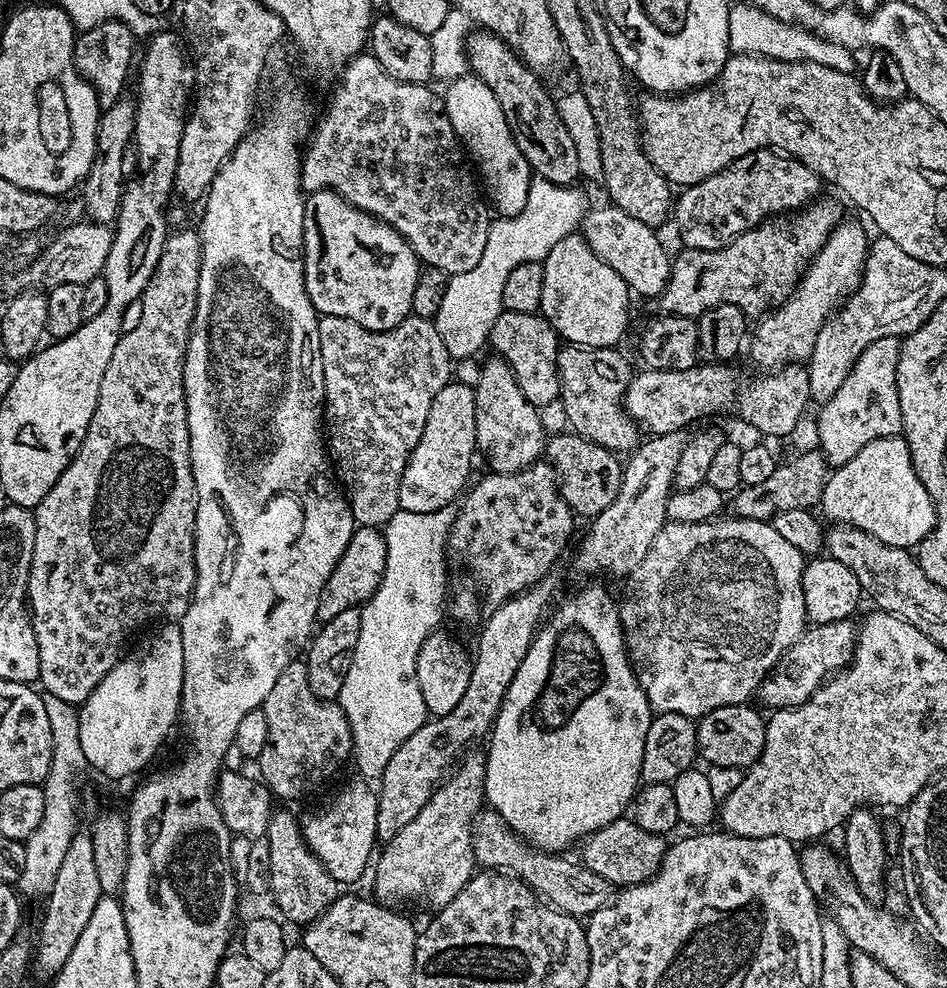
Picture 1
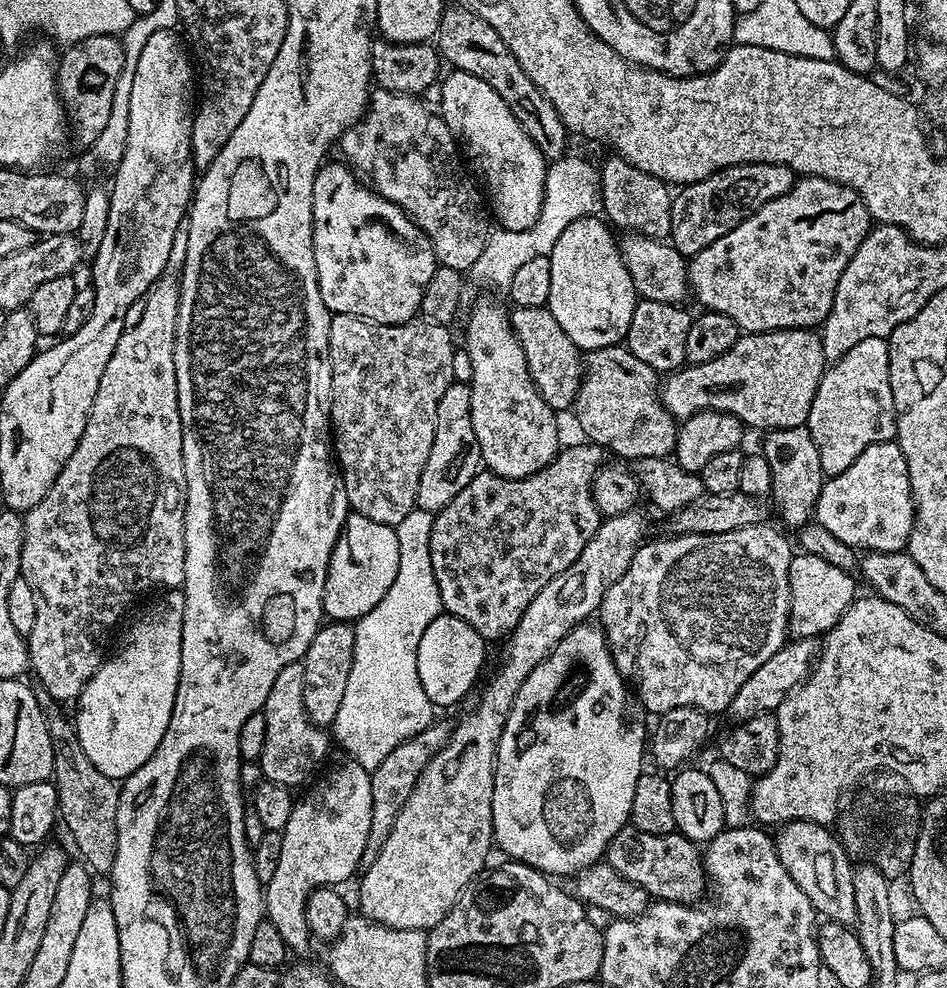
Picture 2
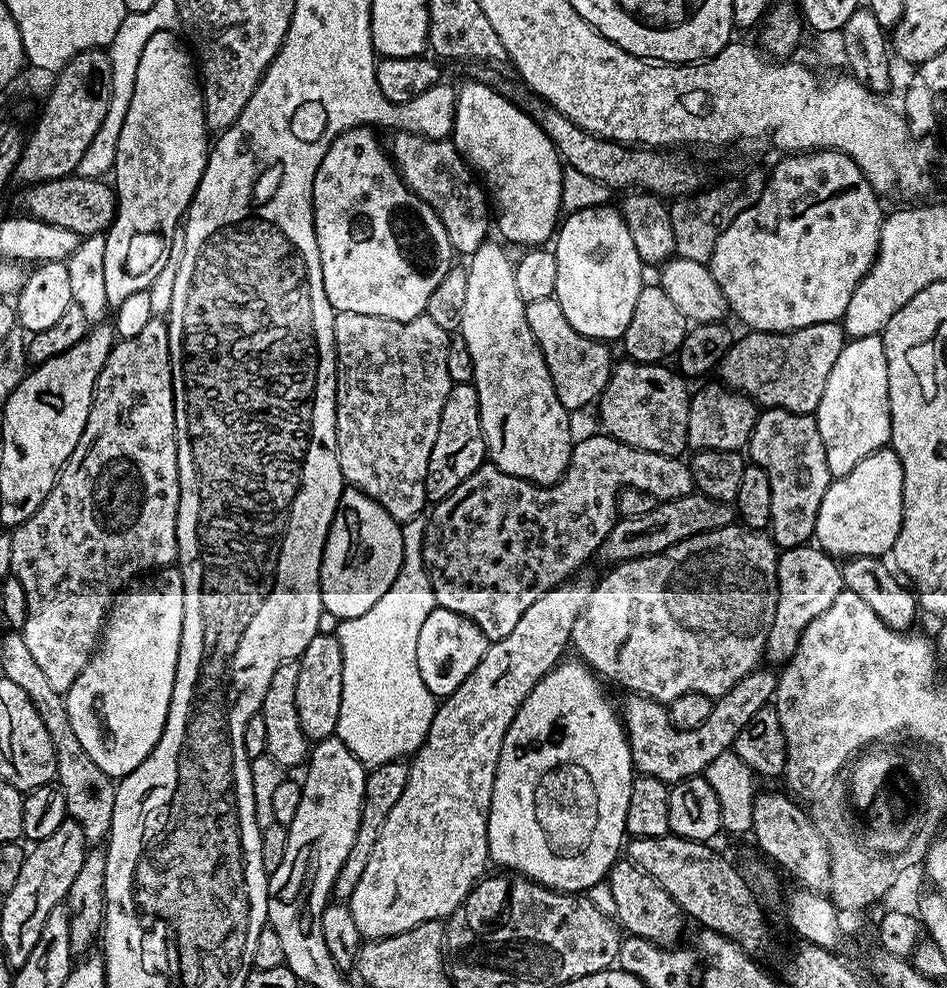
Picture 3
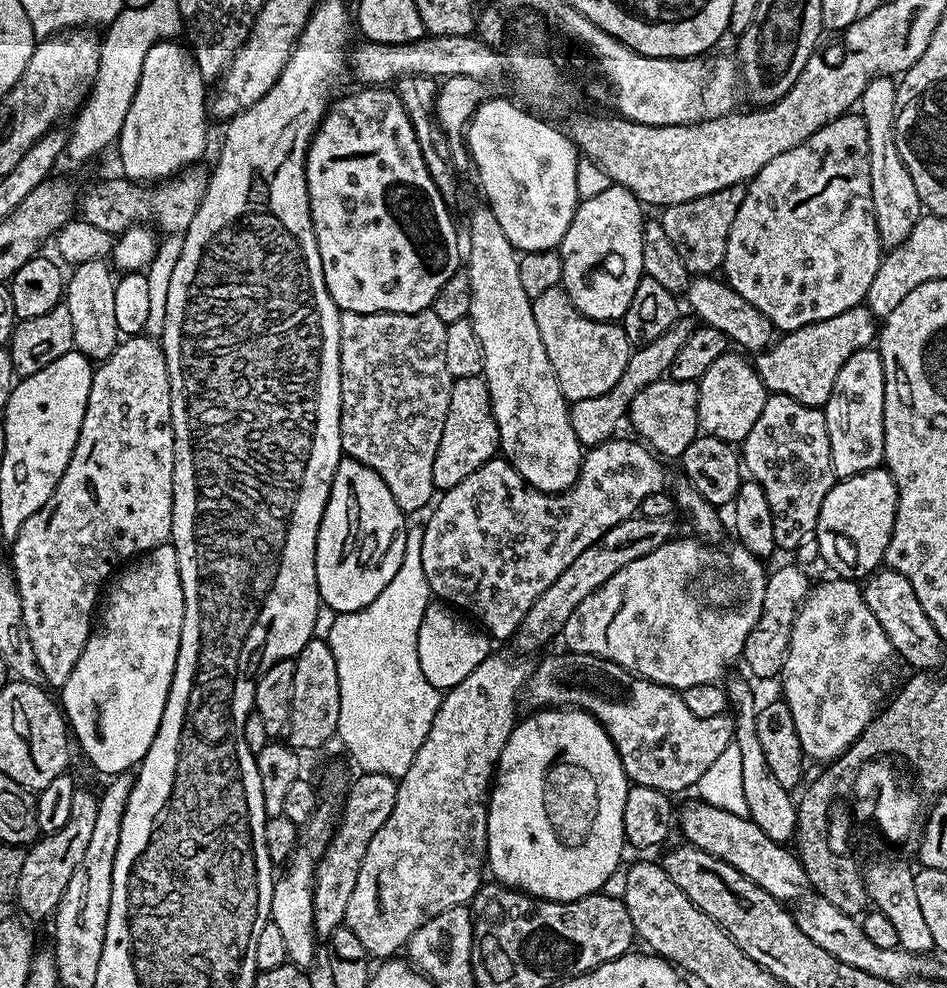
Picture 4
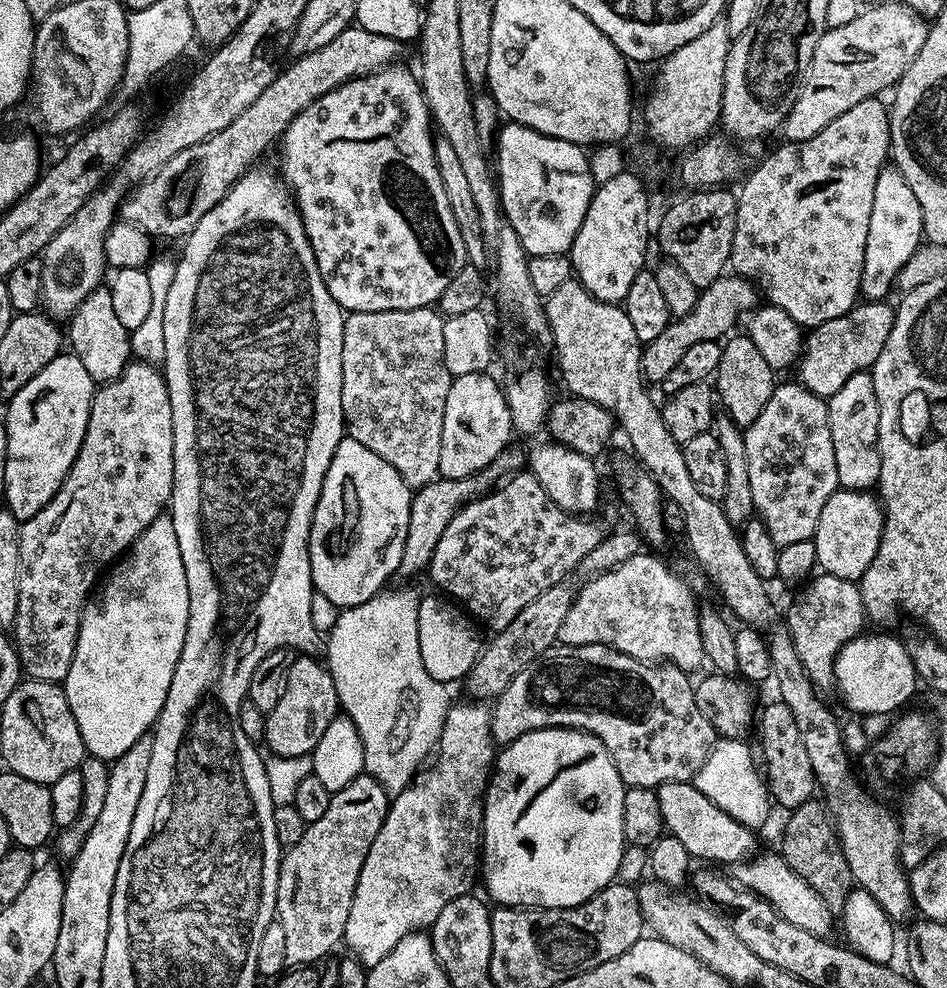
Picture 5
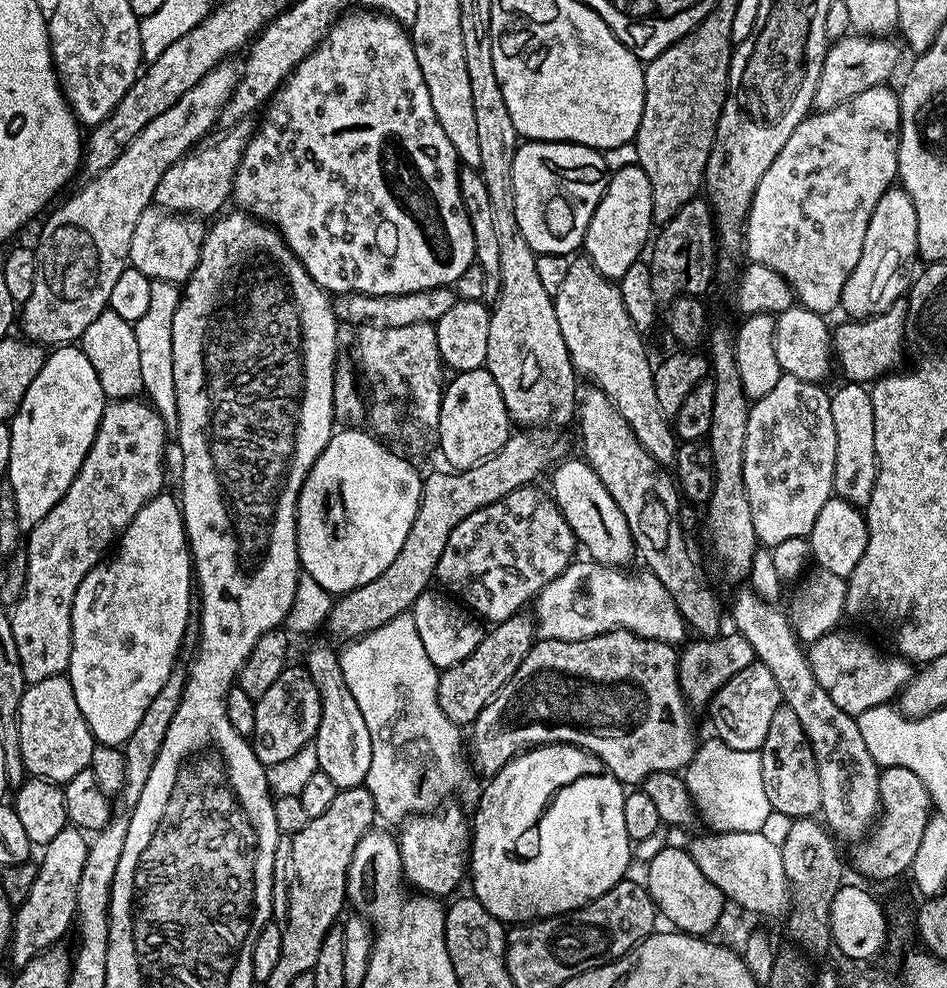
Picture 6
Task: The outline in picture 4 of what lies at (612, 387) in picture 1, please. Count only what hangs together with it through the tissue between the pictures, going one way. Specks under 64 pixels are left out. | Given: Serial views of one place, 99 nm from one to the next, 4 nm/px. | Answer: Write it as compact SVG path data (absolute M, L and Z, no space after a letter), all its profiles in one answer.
M665 378L658 382L650 382L650 386L646 386L646 390L638 393L632 405L629 406L627 419L630 424L632 420L632 428L637 432L635 435L651 451L661 457L678 458L684 453L686 446L690 446L690 442L694 442L694 438L700 432L699 397L700 385L694 380Z

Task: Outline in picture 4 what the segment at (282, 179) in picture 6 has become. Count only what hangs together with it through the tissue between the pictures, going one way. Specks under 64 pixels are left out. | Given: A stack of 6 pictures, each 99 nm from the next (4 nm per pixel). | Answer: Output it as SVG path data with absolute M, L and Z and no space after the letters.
M364 86L359 90L329 107L308 147L304 167L326 290L341 312L423 312L431 309L443 284L461 271L462 240L456 237L456 224L448 213L449 201L426 170L412 119L399 95L388 86Z

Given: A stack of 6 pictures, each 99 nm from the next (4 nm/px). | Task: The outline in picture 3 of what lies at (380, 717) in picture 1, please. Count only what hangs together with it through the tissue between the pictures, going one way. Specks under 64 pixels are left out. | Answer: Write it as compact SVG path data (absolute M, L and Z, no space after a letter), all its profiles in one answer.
M423 515L403 521L400 530L402 566L398 570L398 578L394 578L390 590L386 590L386 594L366 610L366 614L339 621L334 633L342 646L342 705L339 706L336 736L346 743L357 763L368 770L389 764L392 760L411 757L417 748L424 745L438 707L437 697L432 696L430 690L426 690L426 682L422 682L416 657L418 630L422 630L422 622L426 622L430 610L437 607L436 595L424 565L424 531L427 525Z

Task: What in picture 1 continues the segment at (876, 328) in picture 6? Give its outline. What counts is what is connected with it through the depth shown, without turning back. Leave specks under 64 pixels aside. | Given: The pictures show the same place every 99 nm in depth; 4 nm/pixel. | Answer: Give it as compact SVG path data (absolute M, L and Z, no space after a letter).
M697 363L690 370L658 370L648 368L644 372L637 371L628 388L624 392L622 401L624 411L628 417L636 423L645 433L661 436L671 432L684 432L687 424L692 424L702 416L708 416L711 412L736 412L752 428L757 428L764 436L788 436L800 424L800 415L807 410L812 400L810 394L810 378L807 367L800 364L787 364L785 368L765 371L756 374L753 380L743 380L740 372L731 363L706 364Z

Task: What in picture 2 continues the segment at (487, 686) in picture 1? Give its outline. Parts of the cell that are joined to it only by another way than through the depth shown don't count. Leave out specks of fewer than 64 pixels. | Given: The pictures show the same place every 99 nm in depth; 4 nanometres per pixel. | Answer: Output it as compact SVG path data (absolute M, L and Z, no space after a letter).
M433 722L429 724L428 728L422 730L417 736L402 742L402 746L390 750L390 754L386 754L382 766L378 766L371 772L372 821L370 830L372 833L366 837L364 842L364 853L358 862L361 869L374 866L374 862L378 862L378 854L382 850L382 846L386 846L386 838L390 838L390 830L394 826L402 806L406 806L406 798L410 798L422 770L426 770L426 766L432 761L434 754L438 754L438 750L442 750L442 746L446 746L446 742L452 737L452 730L451 723Z

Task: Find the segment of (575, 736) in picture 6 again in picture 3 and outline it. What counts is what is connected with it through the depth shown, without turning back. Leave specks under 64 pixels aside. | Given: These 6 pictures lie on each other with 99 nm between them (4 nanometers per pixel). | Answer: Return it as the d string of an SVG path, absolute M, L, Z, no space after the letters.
M764 666L757 667L726 694L719 696L710 714L696 728L675 728L668 717L667 707L659 700L652 700L649 696L625 695L622 719L624 730L628 733L633 769L641 776L653 776L669 786L703 774L718 754L729 751L735 745L746 722L750 722L758 710L769 707L776 694L778 676L775 671L767 670L772 671Z

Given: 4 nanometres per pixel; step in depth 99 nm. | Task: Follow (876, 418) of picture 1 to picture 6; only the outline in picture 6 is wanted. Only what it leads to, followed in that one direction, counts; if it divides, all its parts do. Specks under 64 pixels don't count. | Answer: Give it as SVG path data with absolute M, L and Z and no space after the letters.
M848 382L831 393L830 414L834 414L834 482L833 493L839 499L857 506L867 506L876 481L876 451L874 450L874 406L872 393L865 385Z

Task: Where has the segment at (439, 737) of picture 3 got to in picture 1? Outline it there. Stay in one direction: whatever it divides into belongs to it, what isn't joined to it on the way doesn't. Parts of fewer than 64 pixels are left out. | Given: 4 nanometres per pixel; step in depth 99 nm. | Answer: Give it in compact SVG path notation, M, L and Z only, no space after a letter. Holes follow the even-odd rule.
M671 432L661 436L649 435L627 457L623 465L622 486L618 490L618 498L602 510L589 524L588 533L580 544L580 553L576 556L576 568L585 572L588 578L596 578L599 572L608 576L627 577L635 570L638 562L646 558L646 550L654 546L654 538L662 530L668 520L666 502L674 491L672 479L674 466L678 466L678 458L682 458L682 450L686 446L688 436L684 432ZM463 757L464 765L457 767L433 792L430 802L418 810L414 822L402 826L394 838L383 845L384 853L375 861L376 864L376 893L377 901L388 906L400 906L396 904L412 904L417 900L420 904L429 904L432 910L445 908L455 896L470 882L478 865L476 855L472 849L473 825L476 817L485 807L484 798L484 761L485 757Z

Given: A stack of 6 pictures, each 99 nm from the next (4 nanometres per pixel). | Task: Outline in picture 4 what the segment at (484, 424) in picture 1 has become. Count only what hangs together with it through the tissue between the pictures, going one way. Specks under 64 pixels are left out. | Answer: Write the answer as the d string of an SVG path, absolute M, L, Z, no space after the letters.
M481 206L474 209L468 220L468 240L466 236L466 271L470 278L468 319L474 326L478 342L482 344L482 375L490 390L490 406L500 439L499 451L512 469L539 492L567 492L575 485L580 473L582 445L574 434L574 426L570 426L569 401L565 400L558 386L550 358L546 358L546 346L542 346L542 334L538 334L538 325L534 323L532 299L526 294L518 275L519 261L518 250L510 238L506 238L491 208Z

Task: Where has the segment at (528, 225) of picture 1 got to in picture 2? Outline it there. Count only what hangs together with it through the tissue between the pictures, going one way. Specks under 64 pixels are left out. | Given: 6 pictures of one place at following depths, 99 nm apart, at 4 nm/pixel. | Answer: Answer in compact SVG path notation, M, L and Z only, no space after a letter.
M566 154L549 163L547 178L544 183L542 210L534 226L526 231L514 231L512 236L520 236L520 265L533 258L548 256L554 248L559 235L570 223L579 218L597 216L603 213L601 186L599 177L593 168L582 158Z

